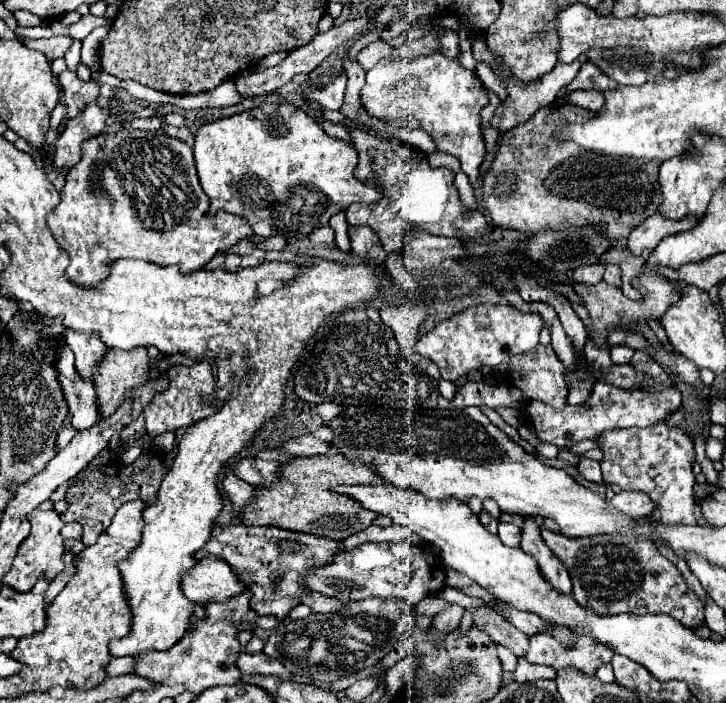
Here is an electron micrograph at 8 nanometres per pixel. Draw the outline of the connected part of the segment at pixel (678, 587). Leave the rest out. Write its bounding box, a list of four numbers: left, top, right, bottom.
[541,525,703,627]

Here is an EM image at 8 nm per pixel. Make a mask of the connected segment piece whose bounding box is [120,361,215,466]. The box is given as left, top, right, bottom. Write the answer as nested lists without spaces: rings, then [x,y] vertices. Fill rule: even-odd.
[[[201,361],[201,363],[193,365],[193,367],[173,365],[167,371],[167,377],[169,377],[167,389],[163,389],[161,393],[157,393],[153,397],[153,401],[143,409],[143,417],[145,417],[145,435],[143,435],[143,439],[139,439],[132,448],[120,455],[120,461],[122,461],[124,466],[131,465],[139,457],[143,444],[145,442],[152,442],[163,431],[177,431],[181,427],[197,423],[197,421],[201,421],[201,419],[205,419],[205,417],[209,417],[209,415],[215,413],[215,407],[209,407],[203,401],[203,395],[211,393],[213,387],[215,387],[211,365],[207,361]]]

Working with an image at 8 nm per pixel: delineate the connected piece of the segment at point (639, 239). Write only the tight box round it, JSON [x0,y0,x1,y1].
[627,213,699,255]

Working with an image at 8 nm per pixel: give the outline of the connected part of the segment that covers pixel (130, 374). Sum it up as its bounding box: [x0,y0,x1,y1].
[95,347,149,417]

